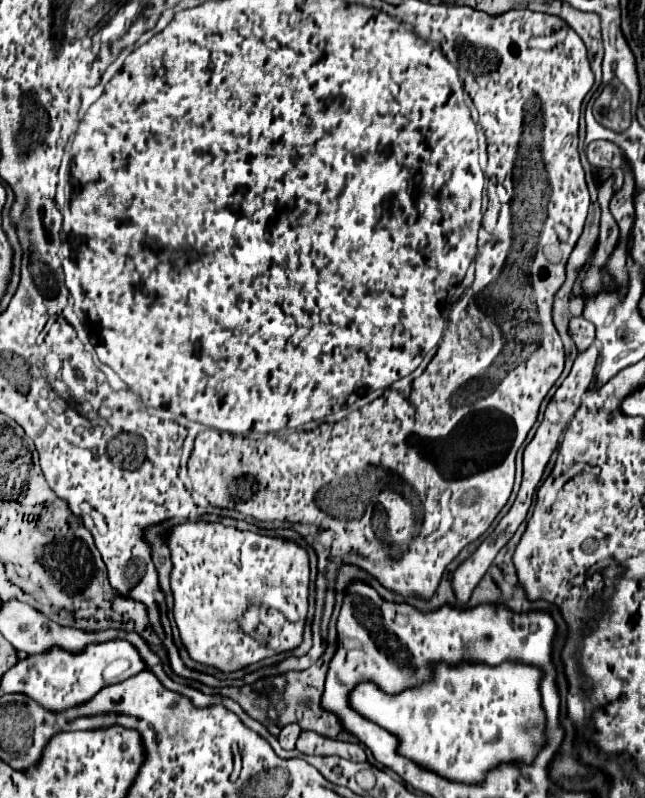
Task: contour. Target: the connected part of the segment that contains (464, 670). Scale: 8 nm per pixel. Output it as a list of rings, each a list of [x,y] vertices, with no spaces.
[[[505,662],[501,666],[437,666],[435,682],[395,696],[381,694],[373,684],[361,684],[351,692],[351,706],[381,728],[399,736],[399,752],[413,762],[437,770],[461,782],[481,782],[487,770],[505,760],[533,760],[545,742],[545,716],[539,696],[541,670],[535,666]]]

